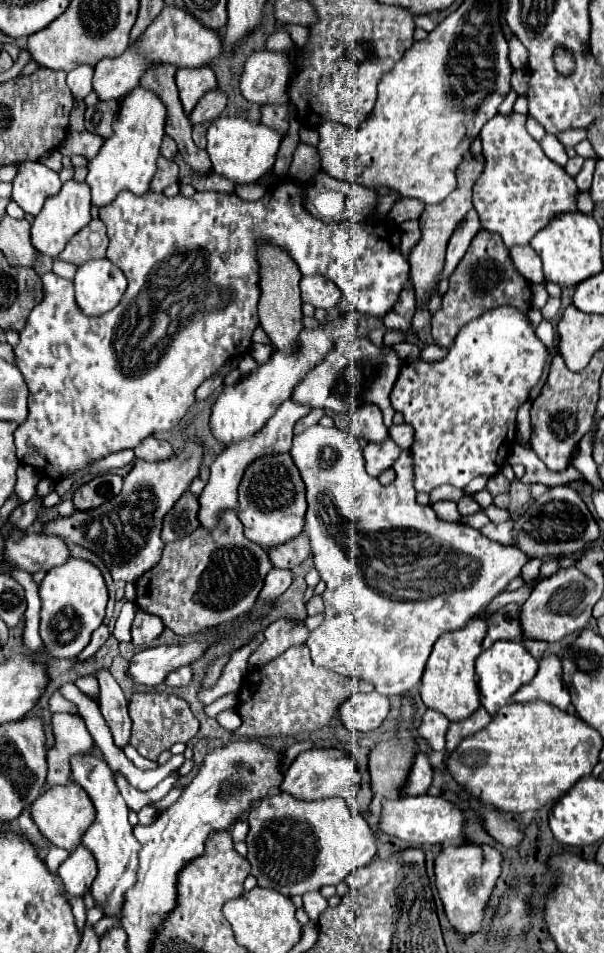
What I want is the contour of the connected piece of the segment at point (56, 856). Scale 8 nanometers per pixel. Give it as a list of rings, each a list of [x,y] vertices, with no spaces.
[[[51,845],[49,853],[47,853],[47,857],[45,857],[45,865],[47,865],[47,869],[49,869],[51,873],[57,873],[59,865],[61,865],[67,857],[69,857],[69,851],[67,851],[67,849],[59,849],[59,847]]]

